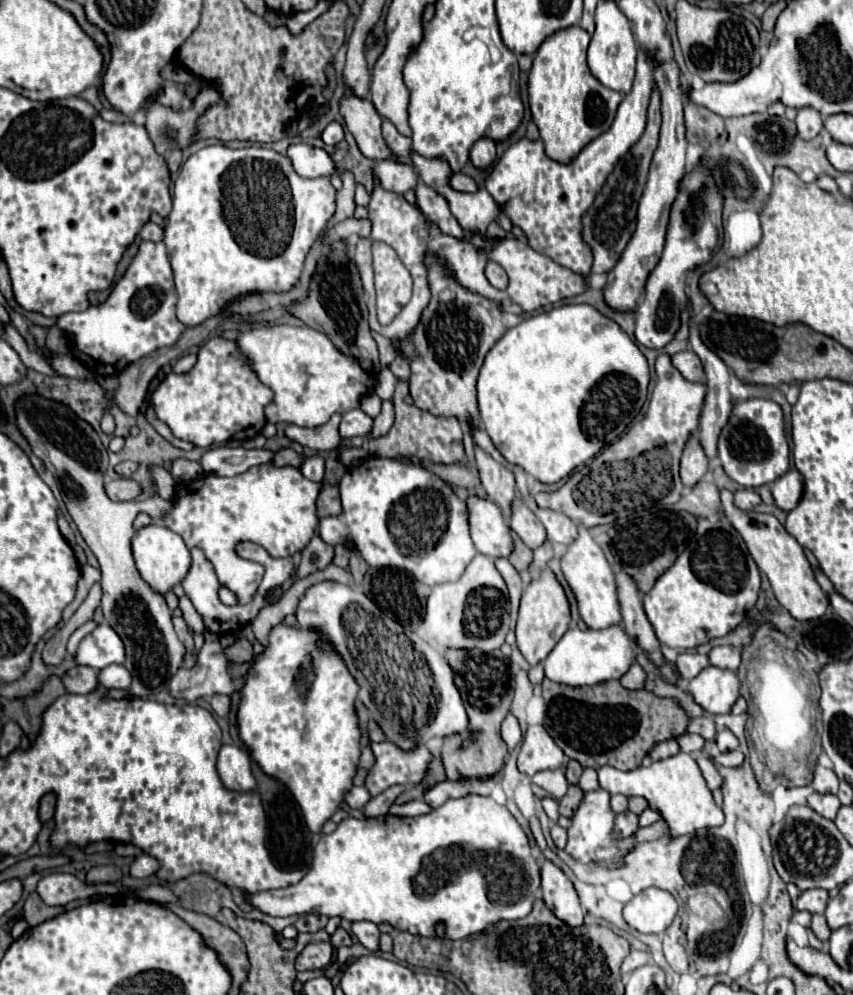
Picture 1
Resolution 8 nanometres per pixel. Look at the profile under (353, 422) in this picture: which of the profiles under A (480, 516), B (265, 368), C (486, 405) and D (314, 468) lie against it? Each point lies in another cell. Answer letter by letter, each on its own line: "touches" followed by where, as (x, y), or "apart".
A: apart
B: touches (350, 409)
C: apart
D: apart

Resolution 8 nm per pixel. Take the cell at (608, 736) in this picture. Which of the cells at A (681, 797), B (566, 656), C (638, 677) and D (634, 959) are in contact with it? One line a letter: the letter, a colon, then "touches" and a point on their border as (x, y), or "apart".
A: touches (618, 768)
B: touches (580, 685)
C: touches (628, 688)
D: apart

